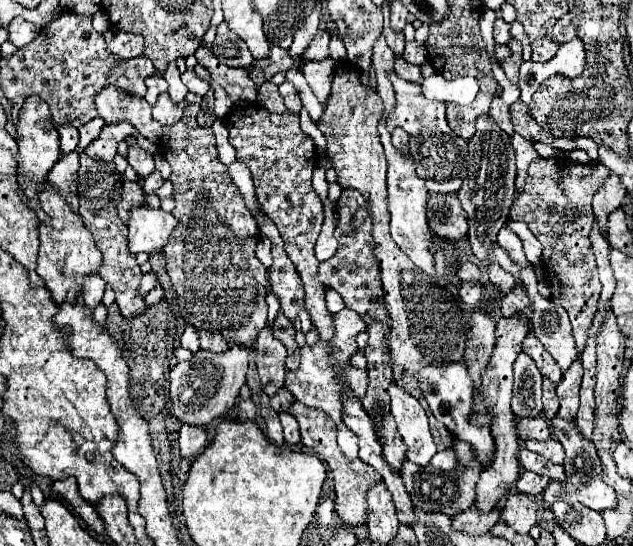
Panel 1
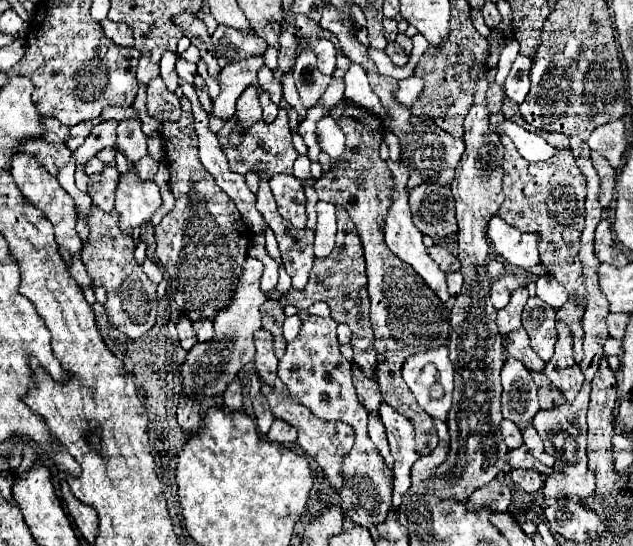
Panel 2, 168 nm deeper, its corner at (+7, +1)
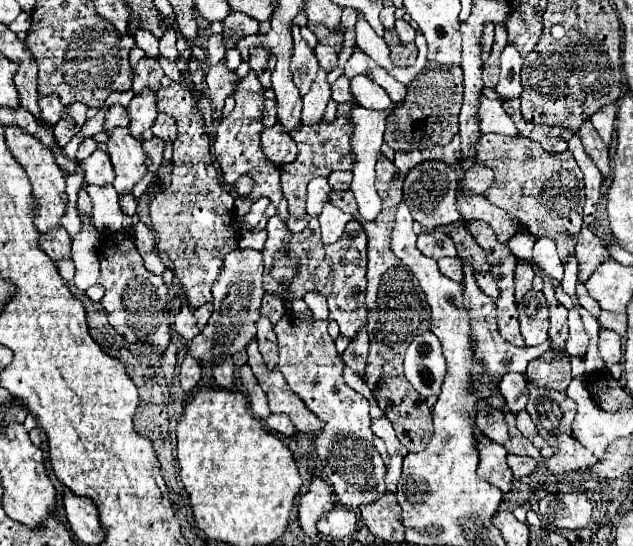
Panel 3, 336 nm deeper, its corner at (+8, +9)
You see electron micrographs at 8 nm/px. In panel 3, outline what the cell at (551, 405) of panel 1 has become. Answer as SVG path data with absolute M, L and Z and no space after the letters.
M549 350L547 354L535 358L527 366L527 376L537 384L551 390L561 390L571 382L571 358L561 356L555 350Z

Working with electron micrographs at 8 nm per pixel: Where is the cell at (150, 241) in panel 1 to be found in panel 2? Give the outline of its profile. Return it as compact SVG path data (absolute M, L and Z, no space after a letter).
M134 170L126 176L120 176L116 192L116 210L120 214L122 230L134 230L142 224L148 224L160 206L162 200L154 182L142 182Z

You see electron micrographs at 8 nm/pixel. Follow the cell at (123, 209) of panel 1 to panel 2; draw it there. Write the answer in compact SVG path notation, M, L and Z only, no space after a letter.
M106 166L102 174L94 174L88 180L88 194L92 202L104 210L112 212L114 210L114 192L120 184L120 172L116 166Z

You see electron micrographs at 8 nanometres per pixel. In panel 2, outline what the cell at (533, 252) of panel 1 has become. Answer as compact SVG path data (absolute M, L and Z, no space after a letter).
M494 216L494 220L490 220L488 238L494 244L494 250L518 268L528 270L540 262L536 236L518 230L516 226L504 222L500 216Z

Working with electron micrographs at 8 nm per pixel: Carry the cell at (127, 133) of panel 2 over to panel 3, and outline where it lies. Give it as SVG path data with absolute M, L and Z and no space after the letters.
M143 88L141 94L137 94L129 106L127 112L131 116L129 130L135 138L141 138L145 130L149 130L157 118L157 106L155 106L155 94L149 88Z

